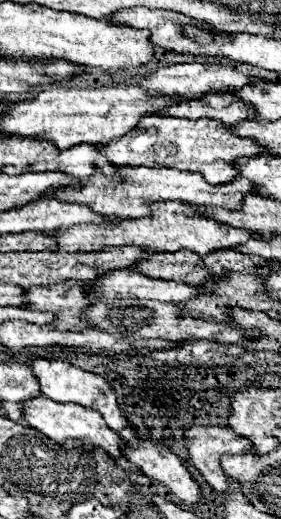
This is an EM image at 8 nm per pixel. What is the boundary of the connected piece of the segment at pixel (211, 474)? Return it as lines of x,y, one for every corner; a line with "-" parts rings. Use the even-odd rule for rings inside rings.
192,426
184,432
184,436
192,464
216,492
226,494
230,478
224,474
220,458
224,454
248,454
252,452
252,442
224,426

